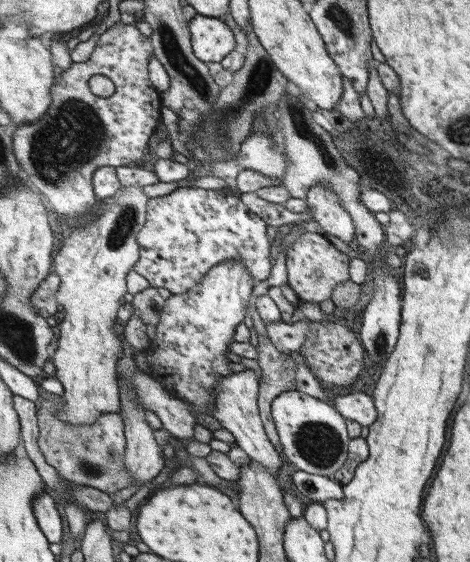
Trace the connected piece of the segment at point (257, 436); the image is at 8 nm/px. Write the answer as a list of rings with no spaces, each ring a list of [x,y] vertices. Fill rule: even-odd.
[[[246,369],[229,374],[216,387],[216,403],[212,415],[223,428],[227,428],[233,434],[236,444],[245,450],[251,460],[266,466],[267,470],[276,477],[283,468],[284,461],[264,430],[263,419],[260,417],[259,391],[260,381],[253,370]]]

